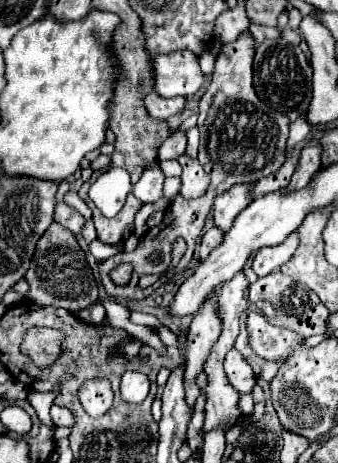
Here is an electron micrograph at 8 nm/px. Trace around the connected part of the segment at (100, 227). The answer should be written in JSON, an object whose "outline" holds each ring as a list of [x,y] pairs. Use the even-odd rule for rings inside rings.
{"outline":[[[101,171],[94,172],[90,180],[84,182],[81,186],[79,194],[81,194],[81,198],[83,198],[92,210],[92,219],[93,222],[95,222],[97,234],[99,234],[97,238],[99,238],[101,242],[105,242],[105,244],[113,244],[113,246],[117,246],[117,244],[125,242],[125,240],[133,234],[133,218],[135,218],[137,210],[139,210],[143,204],[141,204],[133,194],[129,194],[129,196],[127,196],[125,206],[123,206],[123,208],[121,208],[121,212],[119,212],[119,216],[115,216],[115,218],[111,218],[111,220],[103,218],[103,214],[97,210],[88,197],[91,185],[100,174]]]}

